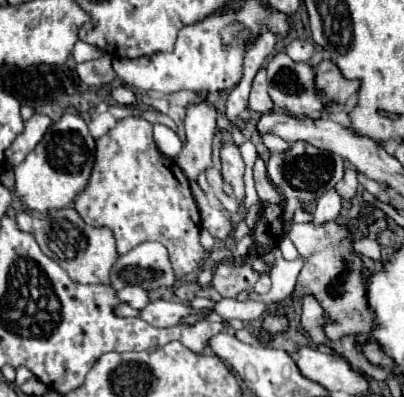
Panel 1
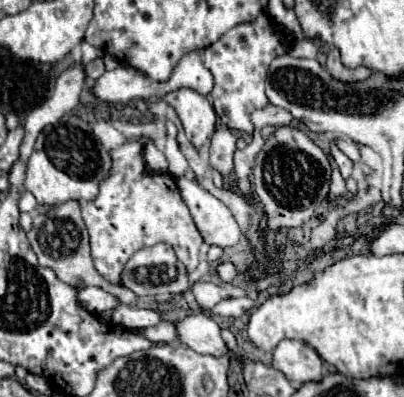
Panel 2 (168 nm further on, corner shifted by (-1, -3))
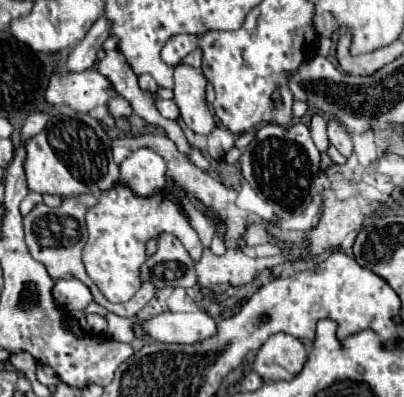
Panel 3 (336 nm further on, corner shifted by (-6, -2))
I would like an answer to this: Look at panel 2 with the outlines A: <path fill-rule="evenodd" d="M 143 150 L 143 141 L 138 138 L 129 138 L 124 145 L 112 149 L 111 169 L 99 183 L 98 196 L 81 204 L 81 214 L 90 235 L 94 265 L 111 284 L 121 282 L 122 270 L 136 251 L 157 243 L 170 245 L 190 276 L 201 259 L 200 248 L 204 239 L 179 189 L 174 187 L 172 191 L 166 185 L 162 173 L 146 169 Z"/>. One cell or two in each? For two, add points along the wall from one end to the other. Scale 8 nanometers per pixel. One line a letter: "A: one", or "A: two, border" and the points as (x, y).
A: one

